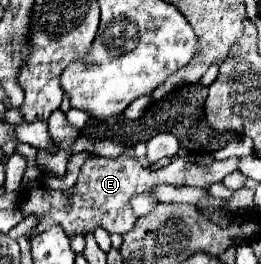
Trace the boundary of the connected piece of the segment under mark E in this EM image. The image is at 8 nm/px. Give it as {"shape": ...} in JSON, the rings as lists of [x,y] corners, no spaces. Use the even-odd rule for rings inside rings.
{"shape":[[[124,154],[118,158],[88,156],[80,168],[80,176],[74,186],[74,196],[62,196],[60,190],[36,186],[20,196],[20,208],[24,210],[24,216],[34,212],[40,218],[40,224],[28,236],[36,236],[38,232],[52,228],[54,224],[60,224],[68,236],[94,232],[98,226],[102,226],[110,234],[124,234],[136,222],[136,216],[134,212],[130,212],[130,204],[128,204],[128,200],[134,194],[146,192],[156,184],[174,184],[174,186],[184,184],[184,186],[206,188],[212,182],[220,182],[226,174],[236,172],[238,164],[240,164],[240,158],[228,158],[228,160],[214,160],[212,166],[200,168],[196,164],[186,166],[184,158],[172,158],[168,166],[160,170],[148,170],[148,168],[142,168],[136,158],[124,156]]]}

